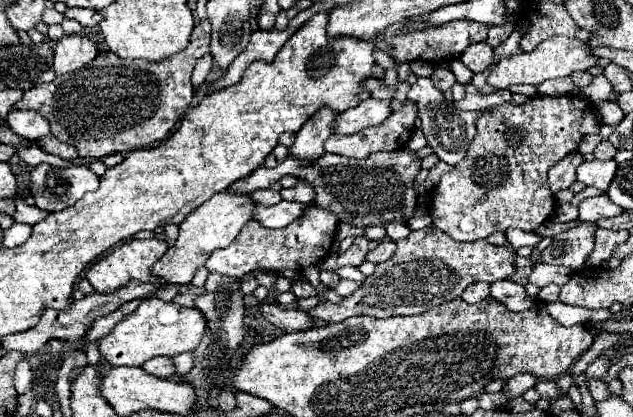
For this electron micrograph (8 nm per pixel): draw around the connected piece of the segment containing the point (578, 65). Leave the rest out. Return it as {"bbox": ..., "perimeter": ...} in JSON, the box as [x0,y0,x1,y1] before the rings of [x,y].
{"bbox":[487,37,597,89],"perimeter":[[[549,37],[541,45],[537,45],[531,53],[519,53],[509,59],[501,59],[493,71],[487,77],[487,83],[493,85],[495,89],[507,89],[509,85],[521,83],[521,85],[541,85],[547,79],[557,79],[557,77],[567,77],[575,71],[587,71],[597,63],[597,57],[589,53],[587,47],[583,47],[581,41],[567,39],[567,37]]]}

